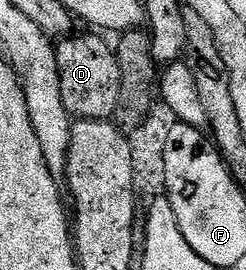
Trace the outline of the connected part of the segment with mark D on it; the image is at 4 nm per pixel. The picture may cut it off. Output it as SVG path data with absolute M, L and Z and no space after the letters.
M93 31L78 32L56 42L59 63L59 91L63 91L63 107L67 107L70 118L82 121L108 121L113 117L115 107L119 107L119 63L112 44L104 41L104 36Z

